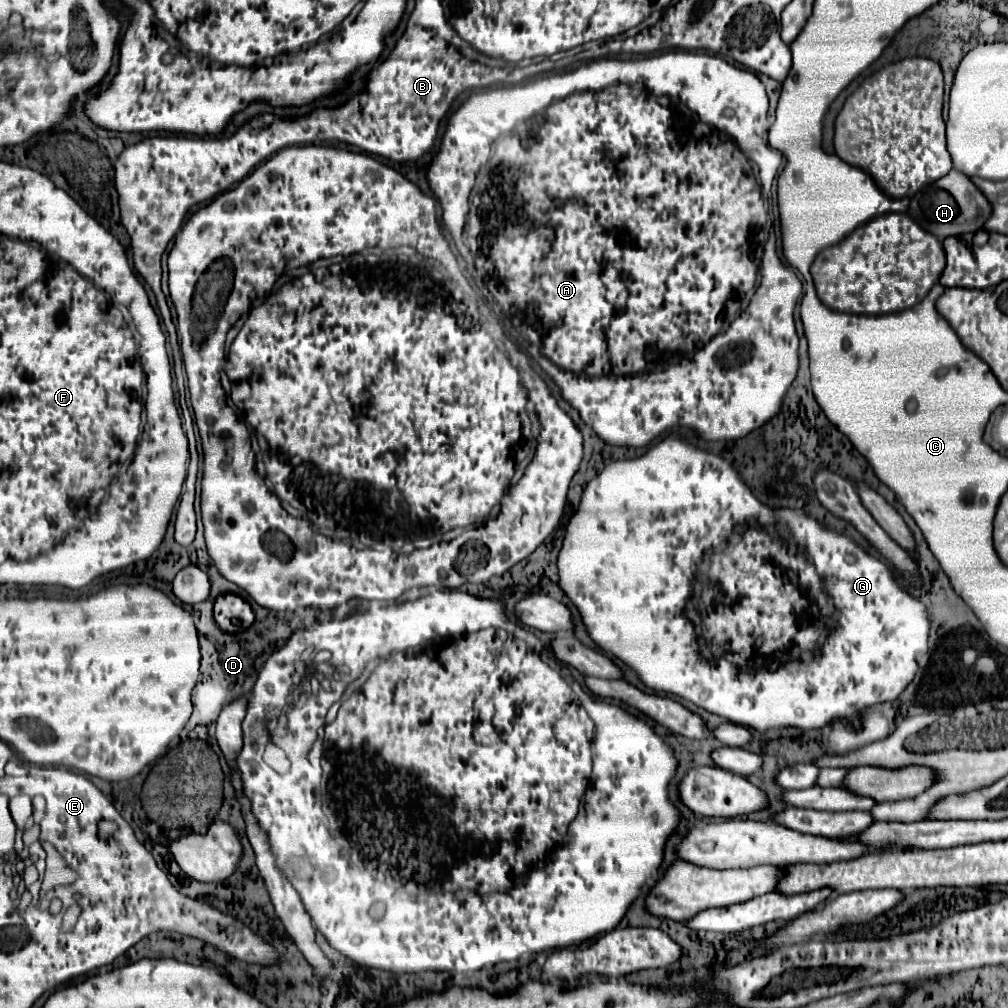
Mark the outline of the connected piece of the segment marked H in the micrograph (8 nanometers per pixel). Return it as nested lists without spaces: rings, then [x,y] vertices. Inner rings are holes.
[[[952,169],[948,175],[934,181],[932,185],[924,187],[920,193],[916,193],[908,207],[908,215],[916,219],[916,223],[922,225],[922,229],[934,233],[938,239],[980,231],[986,219],[990,217],[990,211],[992,205],[984,197],[984,193],[964,173],[956,169]]]

